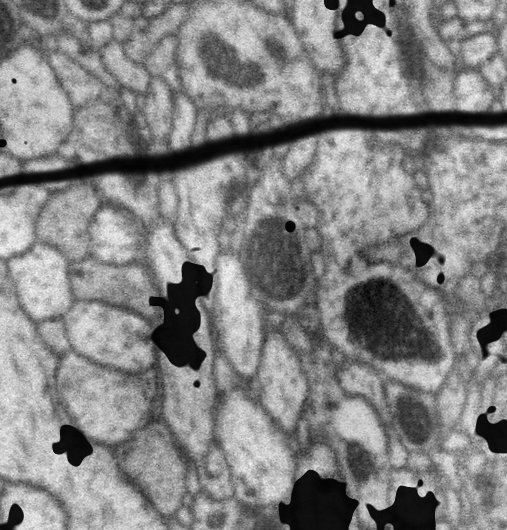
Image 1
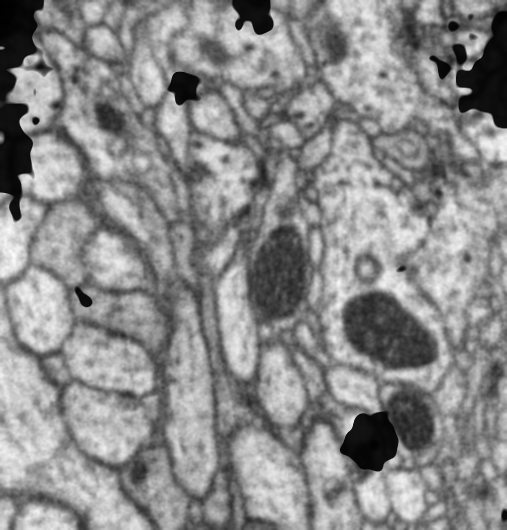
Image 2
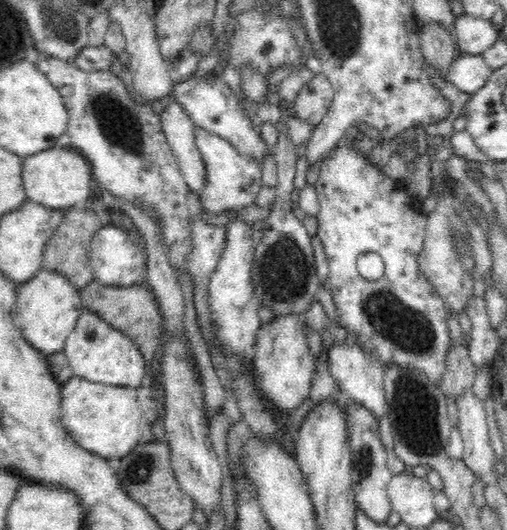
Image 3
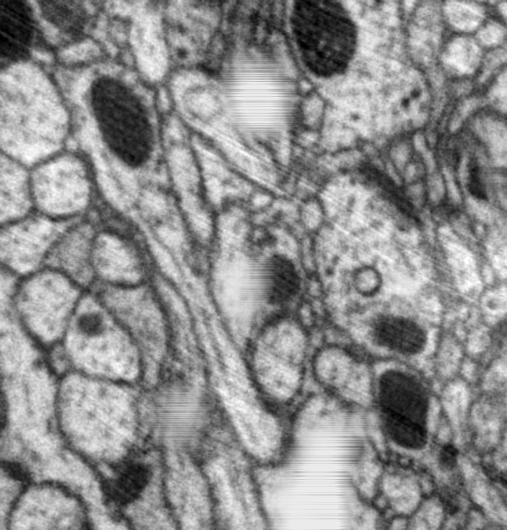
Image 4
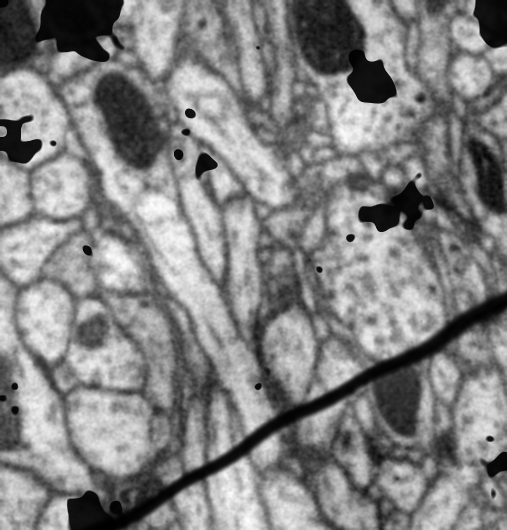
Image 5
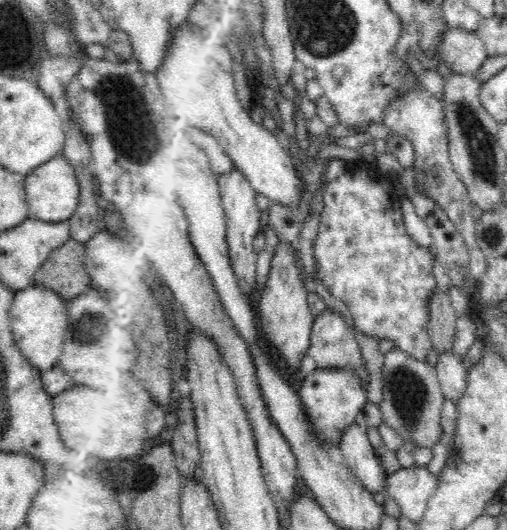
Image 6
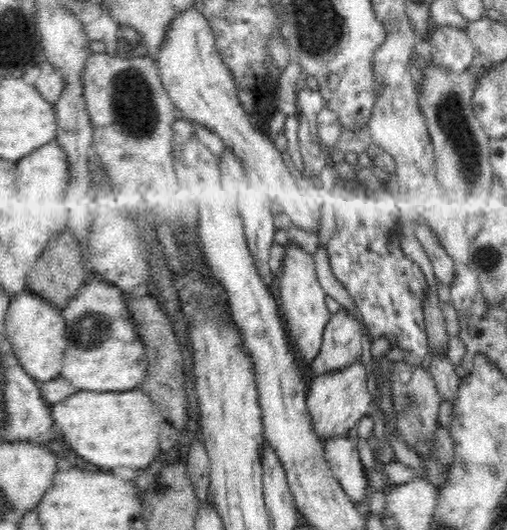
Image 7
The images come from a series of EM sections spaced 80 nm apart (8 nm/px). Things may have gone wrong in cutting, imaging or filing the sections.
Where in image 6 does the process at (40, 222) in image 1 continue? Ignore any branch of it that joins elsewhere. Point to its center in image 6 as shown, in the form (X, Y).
(64, 272)

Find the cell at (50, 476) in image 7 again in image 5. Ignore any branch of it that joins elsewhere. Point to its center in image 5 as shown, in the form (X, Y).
(15, 498)

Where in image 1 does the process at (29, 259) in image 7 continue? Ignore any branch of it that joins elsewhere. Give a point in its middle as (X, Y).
(7, 225)

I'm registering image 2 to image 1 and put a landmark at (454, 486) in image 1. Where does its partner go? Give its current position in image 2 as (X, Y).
(445, 483)

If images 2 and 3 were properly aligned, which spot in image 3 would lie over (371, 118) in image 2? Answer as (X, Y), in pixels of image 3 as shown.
(374, 116)

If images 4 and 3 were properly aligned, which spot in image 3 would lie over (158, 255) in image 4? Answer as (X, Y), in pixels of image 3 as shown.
(161, 250)

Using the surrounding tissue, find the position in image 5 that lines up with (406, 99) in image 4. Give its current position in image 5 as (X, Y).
(415, 111)

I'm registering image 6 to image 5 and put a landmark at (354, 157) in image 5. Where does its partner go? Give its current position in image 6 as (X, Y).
(351, 142)

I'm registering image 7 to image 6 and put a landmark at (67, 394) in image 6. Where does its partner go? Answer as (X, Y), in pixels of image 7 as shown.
(70, 398)

